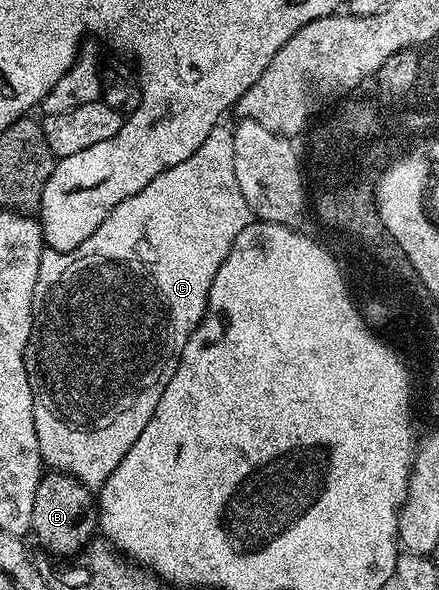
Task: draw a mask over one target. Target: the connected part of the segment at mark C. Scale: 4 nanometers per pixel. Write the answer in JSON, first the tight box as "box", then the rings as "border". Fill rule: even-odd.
{"box":[24,126,253,489],"border":[[[231,126],[215,127],[210,137],[202,141],[194,157],[186,157],[182,165],[174,165],[174,169],[166,169],[166,173],[154,177],[154,181],[150,181],[146,189],[134,193],[134,197],[126,197],[126,201],[115,207],[106,217],[106,221],[102,221],[102,225],[98,225],[98,229],[94,229],[94,233],[90,233],[90,237],[82,241],[82,245],[69,251],[46,249],[40,258],[38,281],[32,302],[32,332],[24,350],[24,364],[32,386],[34,425],[38,433],[40,457],[51,470],[65,471],[90,489],[103,487],[110,473],[118,469],[124,452],[130,449],[130,445],[134,445],[134,441],[138,441],[138,437],[142,437],[142,429],[146,429],[150,417],[154,417],[154,409],[158,409],[158,401],[166,385],[170,385],[170,377],[174,377],[178,369],[182,349],[186,349],[186,341],[190,341],[194,329],[204,320],[204,310],[208,308],[208,294],[214,285],[218,269],[226,261],[238,233],[242,233],[242,229],[246,229],[253,218],[252,210],[246,205],[246,197],[242,197],[238,178],[234,173],[232,133]]]}

